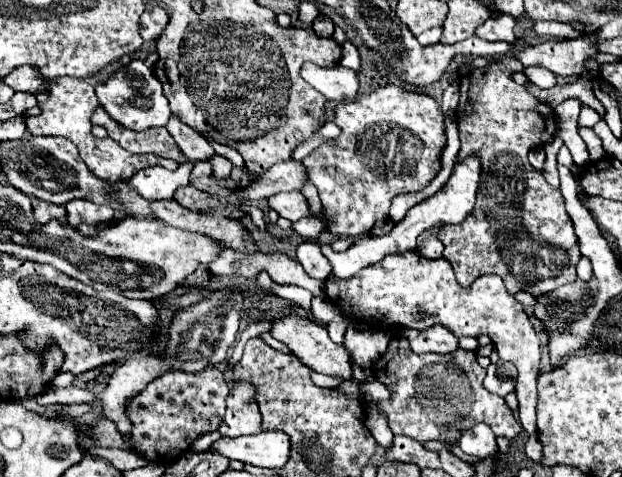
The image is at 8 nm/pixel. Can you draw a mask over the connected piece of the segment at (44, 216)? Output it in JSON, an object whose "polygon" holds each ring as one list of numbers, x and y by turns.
{"polygon":[[32,198,32,206,34,206,34,218,38,224,46,224,52,218,60,220,62,224,66,222,66,208,64,206,54,206,54,204,42,202,38,198]]}

